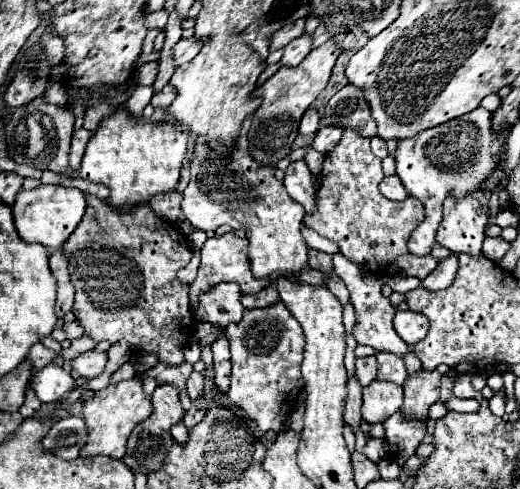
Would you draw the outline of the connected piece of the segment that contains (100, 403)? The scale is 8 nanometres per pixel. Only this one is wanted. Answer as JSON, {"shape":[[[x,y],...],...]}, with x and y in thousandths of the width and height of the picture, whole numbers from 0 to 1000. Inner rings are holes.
{"shape":[[[263,775],[233,779],[225,787],[210,787],[194,800],[187,800],[183,816],[163,824],[156,832],[156,853],[171,877],[171,902],[156,918],[156,930],[206,930],[233,939],[240,930],[240,910],[248,898],[248,885],[279,861],[294,845],[290,816],[275,808],[275,787]]]}

